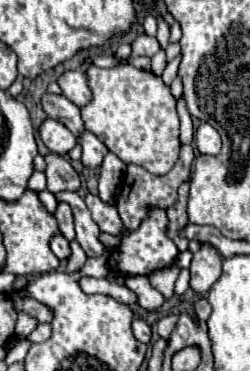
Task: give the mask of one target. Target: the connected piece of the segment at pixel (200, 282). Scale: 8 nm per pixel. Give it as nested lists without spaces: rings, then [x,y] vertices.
[[[202,243],[200,249],[194,253],[192,265],[190,265],[190,287],[196,293],[206,293],[222,271],[222,257],[214,247],[208,247],[208,243]]]

